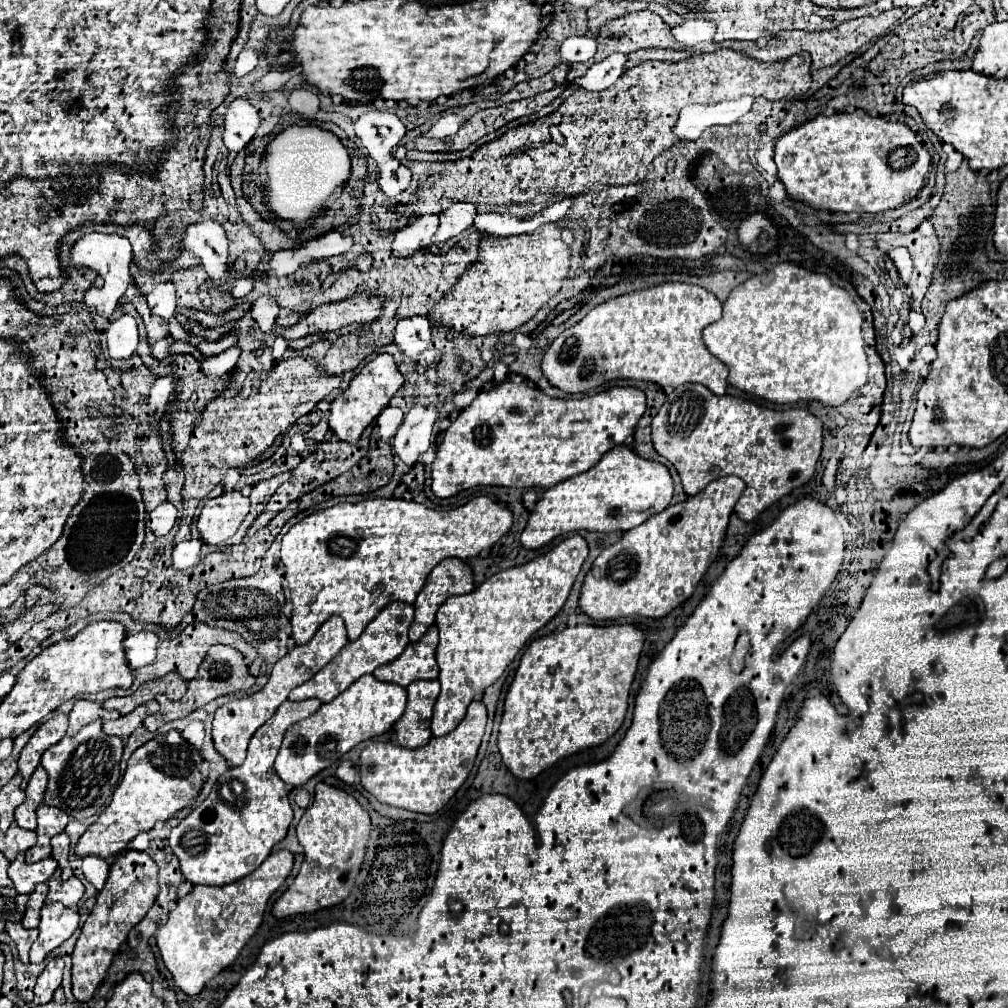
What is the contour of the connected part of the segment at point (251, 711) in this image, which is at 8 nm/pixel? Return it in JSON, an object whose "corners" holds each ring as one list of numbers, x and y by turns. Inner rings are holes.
{"corners":[[330,616,316,632,316,636,304,644,304,646,296,646,292,650,288,650,286,656,282,656,276,664,274,670,270,674,268,684,252,694,252,696,244,696,242,700,232,700,226,702,224,706,220,706,214,714,214,722,212,722,212,740,214,740,214,748,218,754,222,754,226,758,226,762,230,766,240,766,246,758,246,746,250,742,250,738,254,736,254,732,266,722,270,720,270,716,280,708,280,704,288,698,290,690,308,682,320,668,324,668,340,650,342,646,348,642,346,638,346,628,344,628,344,620,340,616]]}

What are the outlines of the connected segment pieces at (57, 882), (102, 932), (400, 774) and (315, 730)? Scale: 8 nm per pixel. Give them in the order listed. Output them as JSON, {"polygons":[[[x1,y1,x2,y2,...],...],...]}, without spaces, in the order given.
{"polygons":[[[54,870,54,874,48,880,48,888,50,892,48,892,46,902,62,902,68,908,76,908,80,898,84,896,84,884,76,876,64,882,60,878,60,870]],[[128,850,118,856,110,866,110,876,106,886,96,896,96,906,92,908,86,924,82,926,80,938,72,952,72,994,78,1002,88,1002,94,998,96,988,104,980,114,954,128,938,128,932,148,914,158,898,158,866,146,852]],[[474,700,468,706,464,720,450,734,442,738,432,738,422,748,406,750,392,742,370,742,360,754,360,774,364,790,368,790,382,804,420,814,438,812,448,804,448,800,468,778,478,754,480,740,484,736,486,718,486,706]],[[366,674,330,704,322,704,316,714,296,722,286,730,274,768,278,776,292,788,304,786,312,776,338,762,356,744,388,732,392,724,404,714,404,708,406,688,380,682,372,674]]]}

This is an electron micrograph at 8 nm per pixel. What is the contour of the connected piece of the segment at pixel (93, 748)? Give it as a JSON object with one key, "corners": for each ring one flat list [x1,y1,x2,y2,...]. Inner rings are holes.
{"corners":[[94,720,76,736,64,736,56,746,42,754,42,768,48,772,46,806,56,806,76,820,100,814,108,804,120,780,120,760,124,744,120,738,102,732,102,720]]}

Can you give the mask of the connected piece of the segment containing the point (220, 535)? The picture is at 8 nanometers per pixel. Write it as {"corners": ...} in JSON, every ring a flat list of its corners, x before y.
{"corners":[[226,490,222,496,204,504,198,518,198,532,204,544,222,544,232,538,250,510,250,498,238,490]]}

